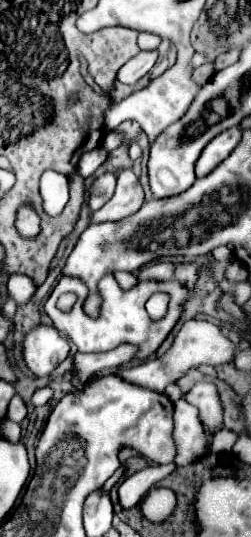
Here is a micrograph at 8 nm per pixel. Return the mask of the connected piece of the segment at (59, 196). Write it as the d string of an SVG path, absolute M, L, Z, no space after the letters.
M46 171L40 179L40 193L44 199L44 211L50 217L58 217L68 203L68 177L58 171Z

